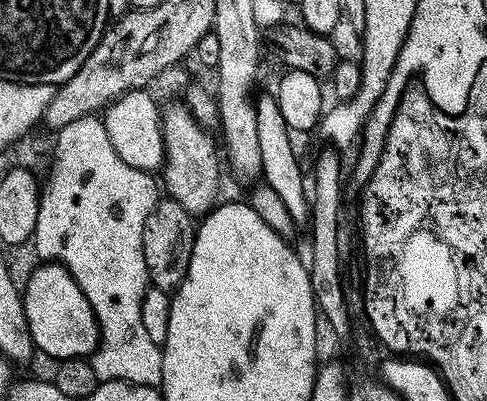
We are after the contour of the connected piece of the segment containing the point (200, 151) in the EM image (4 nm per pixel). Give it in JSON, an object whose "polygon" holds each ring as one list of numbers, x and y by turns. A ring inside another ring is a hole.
{"polygon":[[185,102,170,103,161,108,165,162,160,175,166,178,164,191,175,199,193,217,202,217,214,210,218,199,218,186,222,183,222,167,218,164,220,147,209,130,194,119]]}

